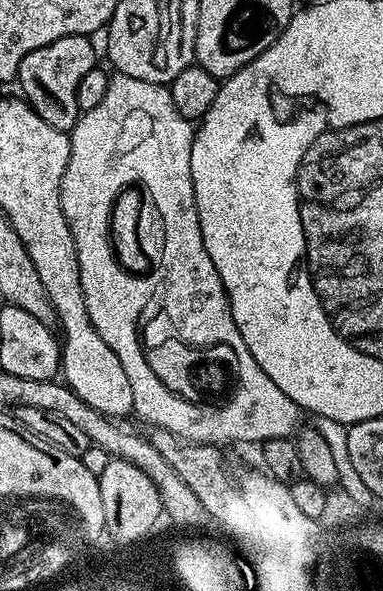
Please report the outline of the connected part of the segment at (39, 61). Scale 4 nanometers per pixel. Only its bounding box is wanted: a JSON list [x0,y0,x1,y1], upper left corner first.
[16,34,96,132]

